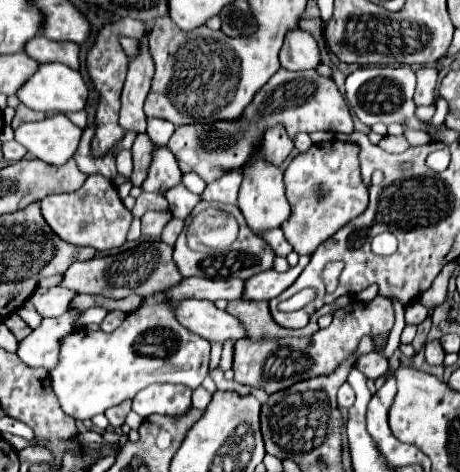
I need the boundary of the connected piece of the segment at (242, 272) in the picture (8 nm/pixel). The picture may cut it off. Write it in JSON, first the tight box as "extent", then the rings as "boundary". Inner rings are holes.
{"extent":[173,205,275,279],"boundary":[[[231,205],[231,215],[235,215],[237,223],[239,223],[239,235],[237,235],[237,241],[233,241],[231,249],[227,253],[219,253],[219,255],[205,255],[205,253],[195,253],[187,247],[187,241],[185,241],[185,233],[179,235],[177,243],[175,243],[175,251],[173,251],[173,259],[179,267],[179,271],[183,273],[183,277],[211,277],[211,279],[217,279],[217,277],[239,277],[239,279],[247,279],[247,277],[253,277],[261,271],[267,271],[267,269],[273,269],[273,261],[275,261],[275,251],[271,249],[271,245],[257,237],[247,225],[245,225],[245,219],[239,211],[237,205]]]}

